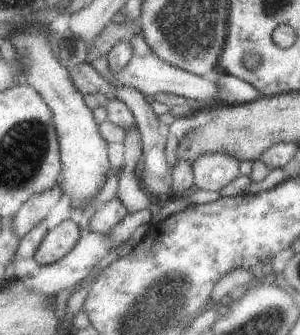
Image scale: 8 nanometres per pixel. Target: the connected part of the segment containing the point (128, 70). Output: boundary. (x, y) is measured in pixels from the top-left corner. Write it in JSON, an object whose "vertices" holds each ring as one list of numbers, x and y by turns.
{"vertices":[[138,32,131,38,131,42,134,44,135,52,131,55,129,62,125,64,119,72,117,70,109,70,111,74,111,80,119,86,127,86,127,88,133,88,133,90,139,90,145,98,150,99,155,93,169,93,183,97,192,101,204,101,207,104,217,101,219,95,219,86,215,84,215,80,224,74,221,70,212,69,212,74,195,76,190,72,185,72,180,68,169,66,167,62,161,62,157,56,151,54,149,46,145,44,142,35]]}

